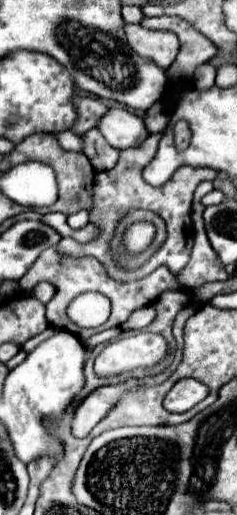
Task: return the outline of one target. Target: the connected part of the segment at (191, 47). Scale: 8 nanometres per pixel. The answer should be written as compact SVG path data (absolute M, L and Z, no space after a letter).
M145 17L143 25L147 29L172 31L179 38L179 53L173 65L167 69L171 79L191 79L195 65L201 65L203 61L209 61L217 55L217 47L193 25L179 17Z

